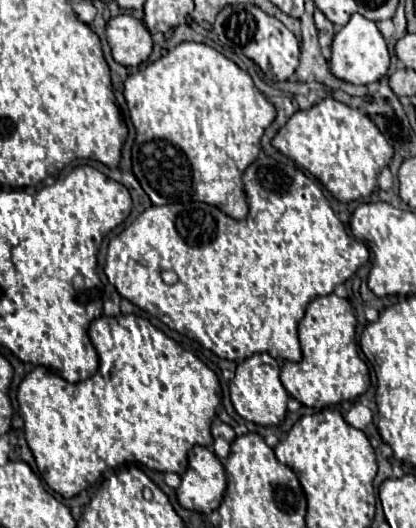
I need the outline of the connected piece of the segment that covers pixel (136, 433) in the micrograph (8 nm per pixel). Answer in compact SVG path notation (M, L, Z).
M121 314L121 316L101 316L91 322L89 326L89 338L91 342L97 346L97 354L99 354L99 370L95 376L91 376L89 380L83 380L83 382L67 382L63 380L61 376L49 372L47 368L43 366L37 366L35 370L31 370L19 390L17 390L17 402L19 402L19 408L21 408L21 414L23 414L23 420L25 420L25 438L27 438L27 444L35 456L35 462L37 462L37 468L39 468L39 474L41 478L47 482L47 486L61 494L63 498L71 498L75 494L79 494L81 490L89 488L105 470L109 468L115 468L123 462L139 462L139 464L145 464L147 468L151 470L157 470L157 472L175 472L175 474L183 474L187 470L187 452L201 444L201 446L211 446L213 444L213 436L211 436L211 422L215 418L215 410L221 402L221 386L219 386L219 380L215 376L215 372L211 372L195 354L191 354L189 350L181 348L173 338L169 338L165 332L161 332L159 328L155 328L149 320L145 318L139 318L135 314Z

